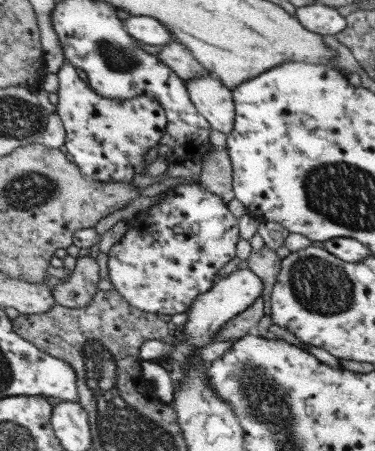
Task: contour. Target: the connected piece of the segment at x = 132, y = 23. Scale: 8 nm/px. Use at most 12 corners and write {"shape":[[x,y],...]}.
{"shape":[[130,16],[126,32],[140,43],[162,46],[173,36],[158,20]]}

